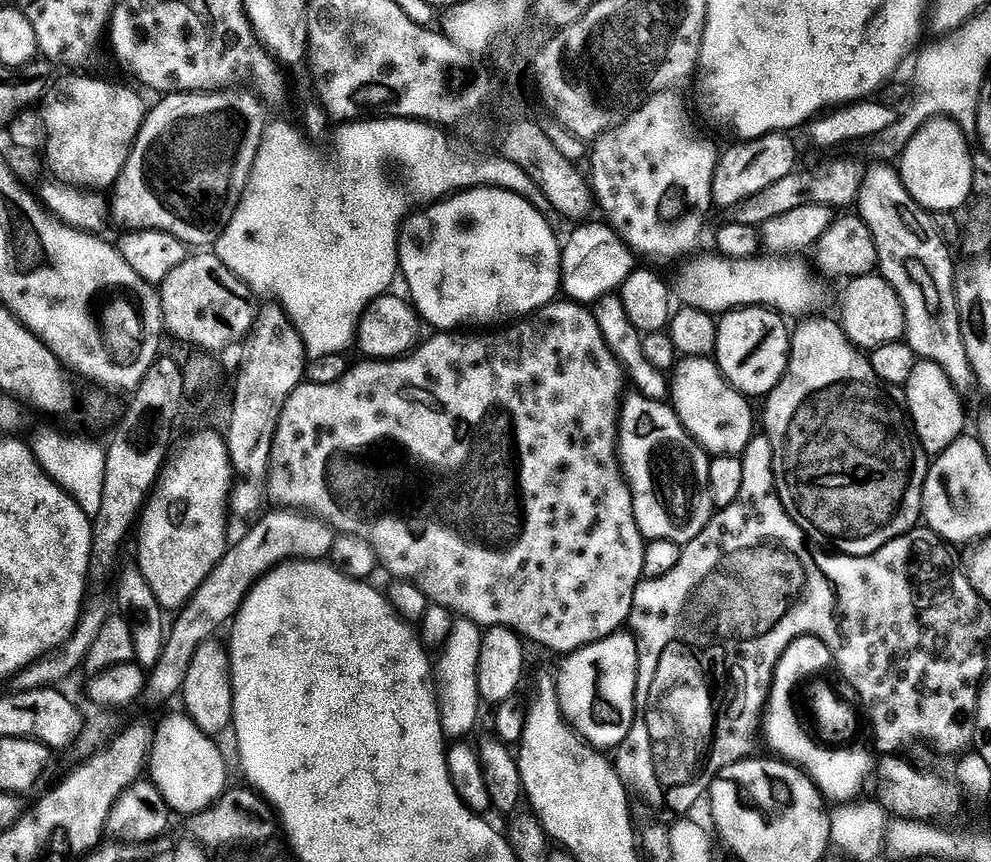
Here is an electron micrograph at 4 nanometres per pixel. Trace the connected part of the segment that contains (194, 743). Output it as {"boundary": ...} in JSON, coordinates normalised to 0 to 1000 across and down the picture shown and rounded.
{"boundary":[[[181,828],[182,831],[170,831],[161,841],[151,858],[151,896],[153,891],[152,908],[160,916],[163,926],[170,933],[175,943],[183,942],[190,949],[197,948],[199,942],[207,942],[214,936],[223,923],[226,922],[230,910],[230,891],[226,887],[226,877],[222,868],[217,863],[215,855],[205,849],[193,831]]]}

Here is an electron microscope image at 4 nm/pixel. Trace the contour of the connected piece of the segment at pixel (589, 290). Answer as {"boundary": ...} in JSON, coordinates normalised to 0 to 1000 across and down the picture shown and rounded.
{"boundary":[[[597,259],[582,263],[585,266],[568,284],[566,298],[568,342],[590,355],[600,354],[608,343],[621,340],[643,310],[639,290],[617,263]]]}

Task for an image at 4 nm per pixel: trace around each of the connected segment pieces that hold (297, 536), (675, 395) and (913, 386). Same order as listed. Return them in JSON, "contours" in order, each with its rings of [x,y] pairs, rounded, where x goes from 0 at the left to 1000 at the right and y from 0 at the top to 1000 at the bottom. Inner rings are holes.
{"contours":[[[[276,594],[266,600],[259,609],[257,607],[244,629],[231,635],[220,657],[210,667],[208,675],[194,691],[191,701],[181,709],[176,729],[174,731],[173,727],[166,741],[163,761],[148,783],[145,804],[147,810],[150,809],[155,816],[161,817],[176,806],[179,809],[185,802],[188,782],[191,781],[192,768],[195,767],[200,749],[218,735],[220,724],[229,725],[237,716],[255,679],[261,676],[263,669],[296,647],[321,652],[334,644],[338,616],[326,603],[301,596]]],[[[690,415],[685,420],[682,433],[676,436],[676,468],[682,474],[682,484],[719,530],[747,529],[761,505],[756,461],[736,445],[721,416]]],[[[929,416],[922,425],[922,434],[918,434],[914,447],[914,468],[916,470],[916,481],[920,490],[920,495],[924,498],[924,506],[932,523],[937,530],[948,530],[949,526],[954,524],[968,506],[974,505],[973,497],[973,469],[969,465],[970,456],[965,452],[960,440],[956,436],[955,429],[942,419]]]]}

